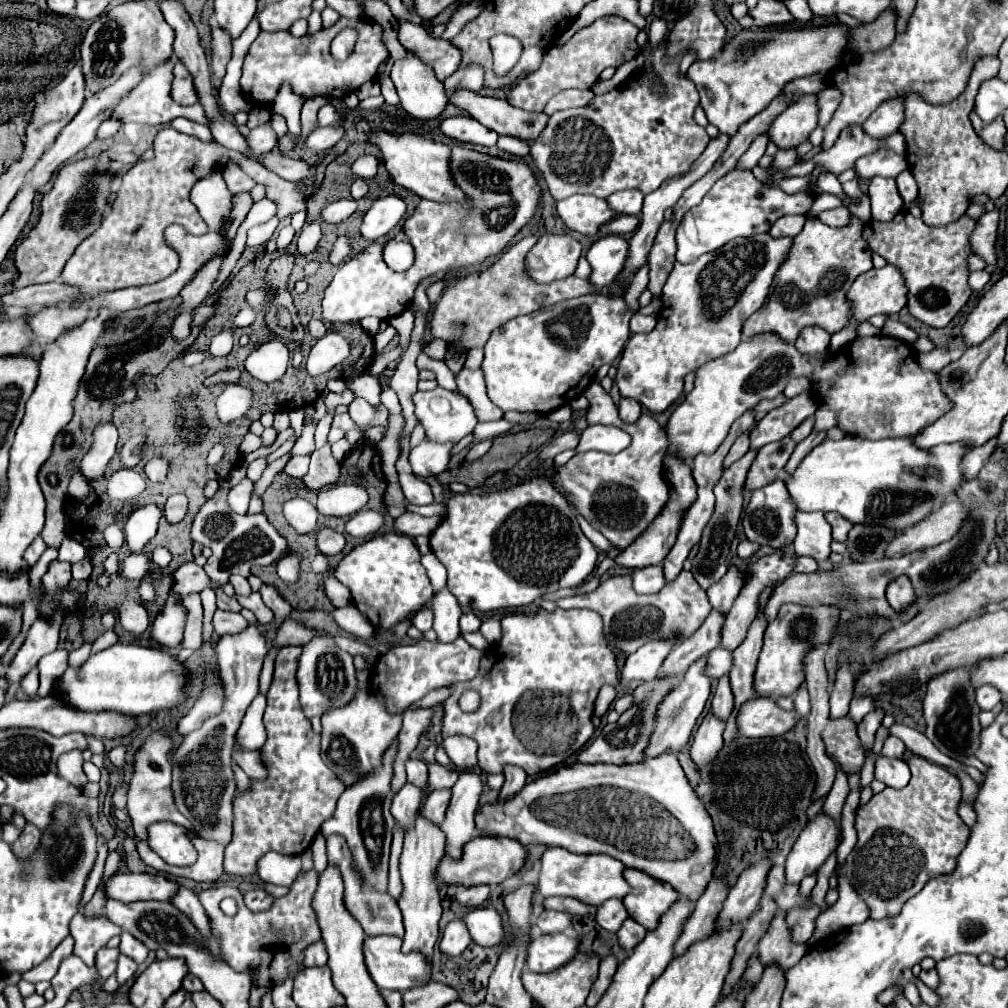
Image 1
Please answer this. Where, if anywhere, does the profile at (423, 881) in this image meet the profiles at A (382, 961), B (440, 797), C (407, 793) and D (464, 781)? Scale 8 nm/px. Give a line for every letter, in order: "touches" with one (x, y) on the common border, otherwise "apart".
A: touches (412, 952)
B: touches (429, 818)
C: touches (413, 820)
D: touches (445, 837)

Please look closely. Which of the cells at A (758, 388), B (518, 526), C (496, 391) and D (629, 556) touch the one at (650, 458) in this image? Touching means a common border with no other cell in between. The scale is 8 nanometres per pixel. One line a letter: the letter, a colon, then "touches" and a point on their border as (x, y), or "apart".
A: touches (667, 437)
B: touches (558, 488)
C: touches (587, 387)
D: touches (663, 504)

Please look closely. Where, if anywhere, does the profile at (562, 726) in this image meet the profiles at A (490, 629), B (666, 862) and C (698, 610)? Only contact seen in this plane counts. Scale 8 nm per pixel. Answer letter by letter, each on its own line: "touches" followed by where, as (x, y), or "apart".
A: touches (501, 634)
B: touches (550, 770)
C: touches (600, 620)

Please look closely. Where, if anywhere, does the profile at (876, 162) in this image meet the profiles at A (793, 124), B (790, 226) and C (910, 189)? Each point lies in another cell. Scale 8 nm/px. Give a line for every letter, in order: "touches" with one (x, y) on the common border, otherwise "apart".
A: apart
B: apart
C: touches (900, 171)

